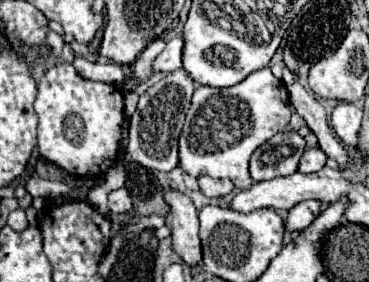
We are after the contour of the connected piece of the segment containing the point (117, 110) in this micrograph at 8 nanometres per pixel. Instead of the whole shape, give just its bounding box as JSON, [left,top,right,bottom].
[34,63,124,177]

